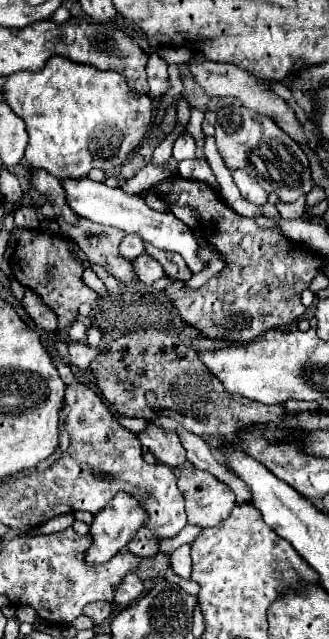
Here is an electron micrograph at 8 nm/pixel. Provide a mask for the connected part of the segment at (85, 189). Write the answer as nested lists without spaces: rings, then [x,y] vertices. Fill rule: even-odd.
[[[82,178],[82,180],[72,180],[72,182],[62,182],[62,186],[66,190],[70,208],[76,214],[80,214],[80,218],[86,218],[86,220],[92,220],[98,224],[106,224],[106,226],[114,226],[128,234],[138,234],[140,238],[144,238],[146,242],[150,242],[162,250],[178,252],[178,254],[182,254],[182,258],[186,260],[186,264],[192,272],[200,272],[206,268],[202,264],[202,260],[198,258],[198,252],[196,252],[198,244],[192,236],[192,230],[184,222],[180,222],[174,214],[156,212],[156,210],[148,208],[140,196],[126,194],[122,188],[110,188],[104,182],[92,182],[88,178]]]

